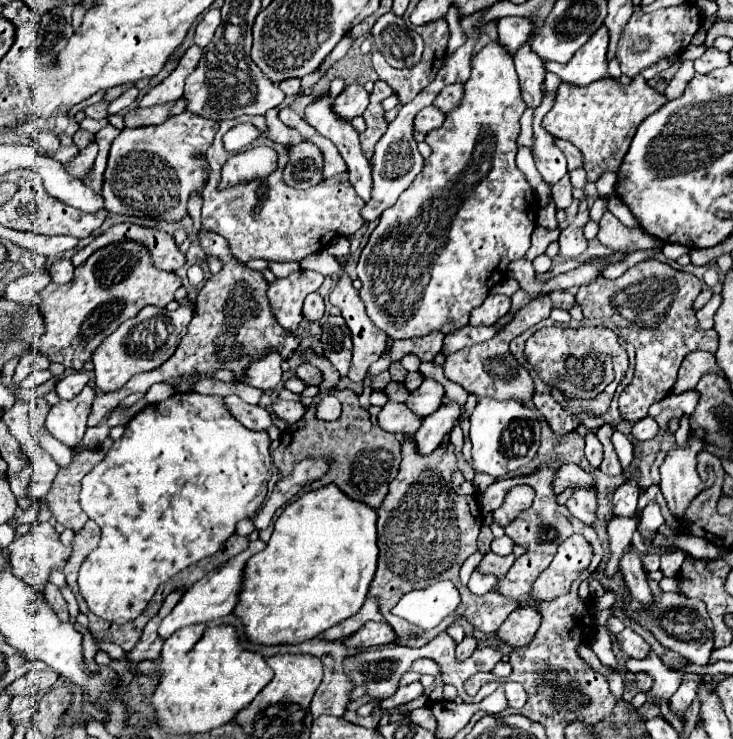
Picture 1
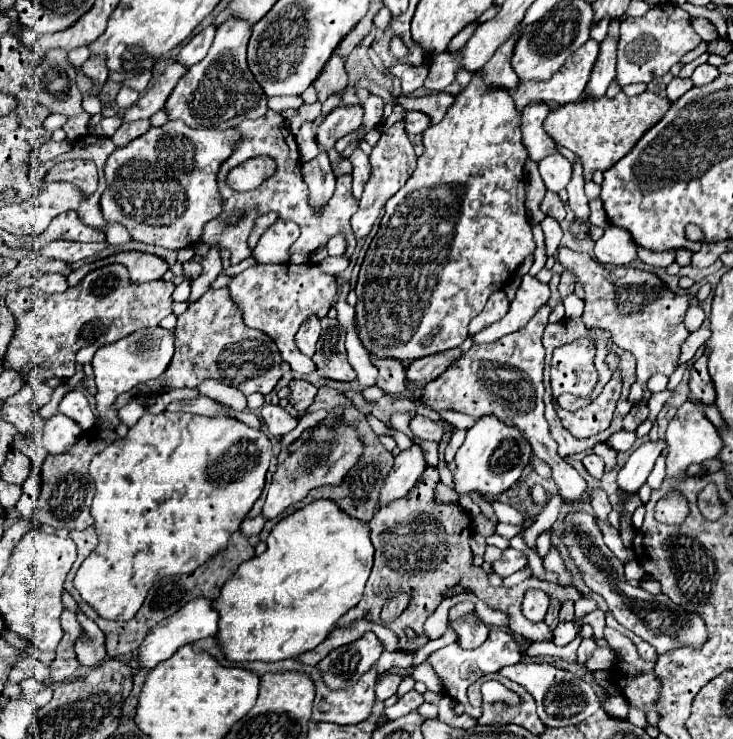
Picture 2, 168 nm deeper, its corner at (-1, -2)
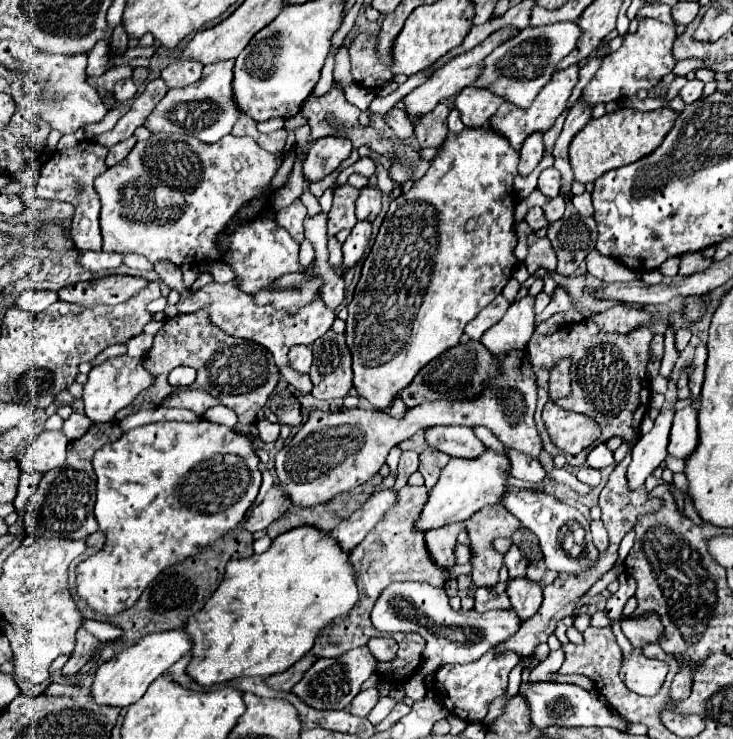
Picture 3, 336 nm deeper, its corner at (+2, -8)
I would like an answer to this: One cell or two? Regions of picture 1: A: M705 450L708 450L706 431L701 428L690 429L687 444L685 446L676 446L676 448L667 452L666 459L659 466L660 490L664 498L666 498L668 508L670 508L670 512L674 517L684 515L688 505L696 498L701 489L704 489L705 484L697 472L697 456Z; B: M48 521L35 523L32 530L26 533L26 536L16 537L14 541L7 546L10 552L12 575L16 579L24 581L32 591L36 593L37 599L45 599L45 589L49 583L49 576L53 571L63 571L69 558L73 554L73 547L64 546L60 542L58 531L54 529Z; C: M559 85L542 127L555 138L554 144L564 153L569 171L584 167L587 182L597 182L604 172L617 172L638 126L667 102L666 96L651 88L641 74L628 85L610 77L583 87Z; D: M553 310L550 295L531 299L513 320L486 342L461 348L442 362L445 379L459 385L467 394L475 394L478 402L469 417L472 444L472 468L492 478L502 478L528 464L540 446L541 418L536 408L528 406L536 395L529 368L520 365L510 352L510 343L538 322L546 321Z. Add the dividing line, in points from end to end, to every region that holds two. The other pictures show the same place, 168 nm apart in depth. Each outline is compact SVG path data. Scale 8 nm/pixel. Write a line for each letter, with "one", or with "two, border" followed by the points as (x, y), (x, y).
A: one
B: one
C: two, border (555, 139), (560, 137), (569, 141), (582, 156), (583, 166)
D: two, border (478, 400), (489, 396), (495, 399), (514, 399), (519, 403), (527, 405)

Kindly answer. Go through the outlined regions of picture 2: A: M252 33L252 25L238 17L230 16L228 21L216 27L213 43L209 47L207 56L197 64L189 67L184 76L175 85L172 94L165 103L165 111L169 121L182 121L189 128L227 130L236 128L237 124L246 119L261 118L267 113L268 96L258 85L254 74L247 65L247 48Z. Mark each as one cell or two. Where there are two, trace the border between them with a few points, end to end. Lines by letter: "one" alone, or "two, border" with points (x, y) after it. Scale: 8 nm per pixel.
A: one

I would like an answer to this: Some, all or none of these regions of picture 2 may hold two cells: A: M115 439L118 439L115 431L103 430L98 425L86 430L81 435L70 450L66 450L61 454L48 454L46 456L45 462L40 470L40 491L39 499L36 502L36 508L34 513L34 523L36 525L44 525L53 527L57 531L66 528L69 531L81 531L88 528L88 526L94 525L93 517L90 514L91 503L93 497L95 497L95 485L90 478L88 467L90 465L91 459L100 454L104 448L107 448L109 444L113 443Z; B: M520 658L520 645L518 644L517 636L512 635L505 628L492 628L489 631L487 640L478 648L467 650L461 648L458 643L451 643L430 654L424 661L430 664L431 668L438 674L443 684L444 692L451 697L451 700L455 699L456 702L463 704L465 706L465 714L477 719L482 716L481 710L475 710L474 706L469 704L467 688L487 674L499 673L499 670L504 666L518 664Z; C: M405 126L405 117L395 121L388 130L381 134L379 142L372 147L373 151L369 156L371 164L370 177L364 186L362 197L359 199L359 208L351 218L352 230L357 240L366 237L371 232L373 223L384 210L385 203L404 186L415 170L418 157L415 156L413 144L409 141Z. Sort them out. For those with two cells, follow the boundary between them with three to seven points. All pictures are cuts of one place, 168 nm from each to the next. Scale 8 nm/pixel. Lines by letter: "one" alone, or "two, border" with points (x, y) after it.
A: one
B: one
C: one

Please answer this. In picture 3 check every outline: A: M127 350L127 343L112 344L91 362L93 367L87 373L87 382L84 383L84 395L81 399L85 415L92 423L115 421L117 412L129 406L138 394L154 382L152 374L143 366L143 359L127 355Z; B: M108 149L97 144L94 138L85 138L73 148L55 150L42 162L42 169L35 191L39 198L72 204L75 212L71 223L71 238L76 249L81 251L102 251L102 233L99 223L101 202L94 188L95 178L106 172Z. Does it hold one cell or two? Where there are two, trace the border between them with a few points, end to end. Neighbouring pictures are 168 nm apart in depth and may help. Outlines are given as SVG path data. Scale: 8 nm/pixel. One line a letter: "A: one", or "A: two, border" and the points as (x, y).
A: two, border (126, 355), (108, 357), (93, 366)
B: one

